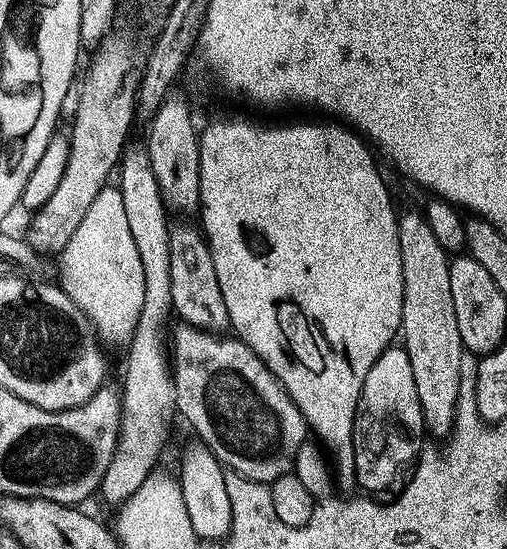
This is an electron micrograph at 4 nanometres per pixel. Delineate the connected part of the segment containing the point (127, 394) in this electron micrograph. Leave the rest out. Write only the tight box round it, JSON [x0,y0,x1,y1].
[98,142,177,506]

